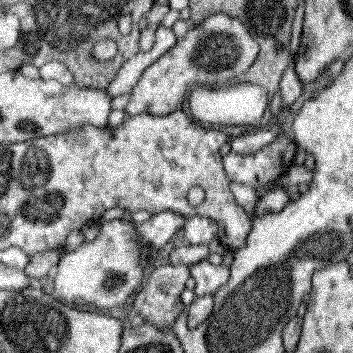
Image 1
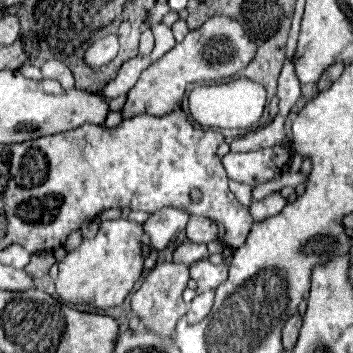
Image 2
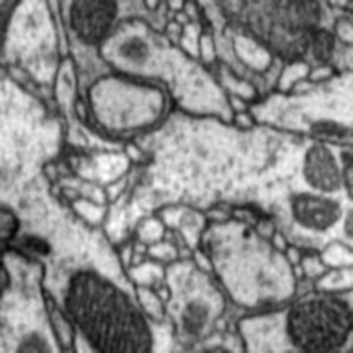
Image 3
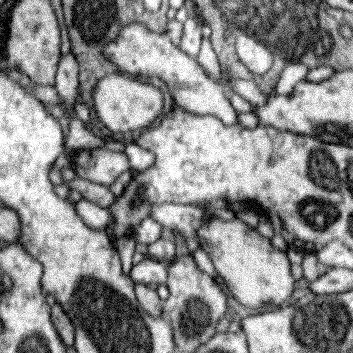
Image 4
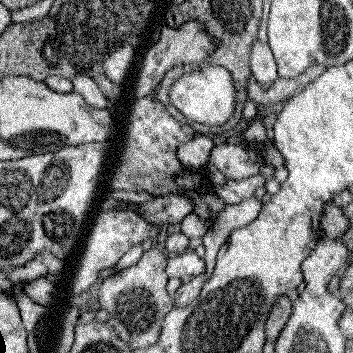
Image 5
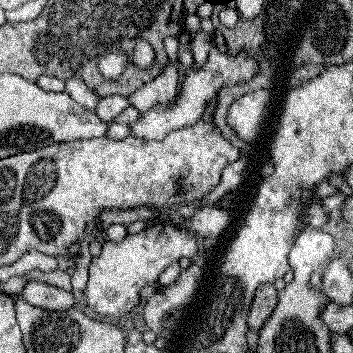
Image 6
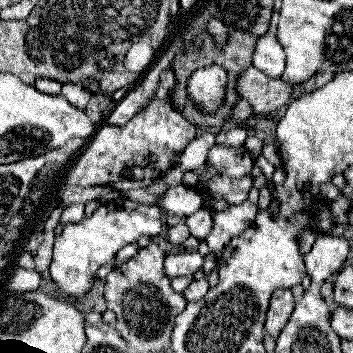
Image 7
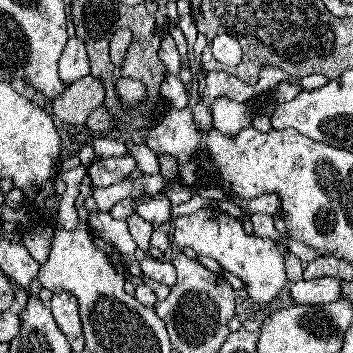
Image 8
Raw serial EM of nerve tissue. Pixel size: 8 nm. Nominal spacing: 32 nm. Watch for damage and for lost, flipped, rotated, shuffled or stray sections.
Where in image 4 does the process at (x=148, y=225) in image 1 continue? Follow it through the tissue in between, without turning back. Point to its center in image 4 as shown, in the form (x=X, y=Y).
(x=186, y=220)

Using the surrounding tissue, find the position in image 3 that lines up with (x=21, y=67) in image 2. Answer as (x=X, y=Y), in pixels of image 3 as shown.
(x=331, y=67)

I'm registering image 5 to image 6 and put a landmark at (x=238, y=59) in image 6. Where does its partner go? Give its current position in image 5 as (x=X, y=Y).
(x=186, y=37)

